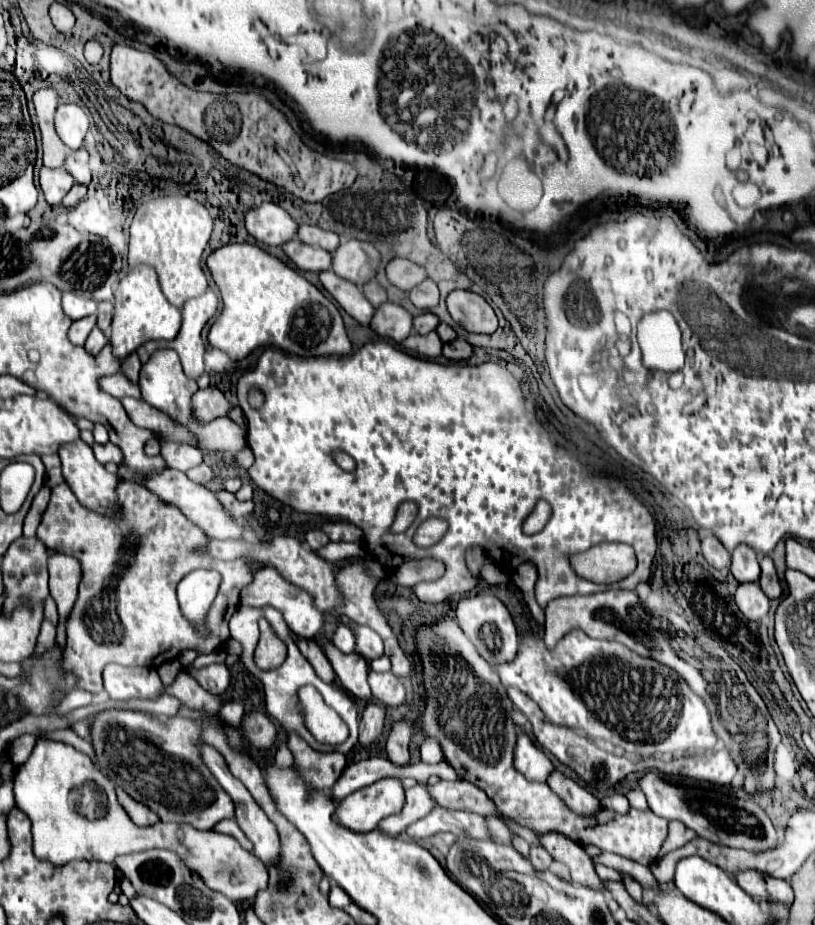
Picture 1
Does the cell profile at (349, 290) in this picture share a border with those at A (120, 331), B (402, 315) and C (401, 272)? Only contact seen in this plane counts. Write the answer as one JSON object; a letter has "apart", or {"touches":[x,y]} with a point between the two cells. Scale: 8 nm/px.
{"A":"apart","B":{"touches":[372,317]},"C":"apart"}

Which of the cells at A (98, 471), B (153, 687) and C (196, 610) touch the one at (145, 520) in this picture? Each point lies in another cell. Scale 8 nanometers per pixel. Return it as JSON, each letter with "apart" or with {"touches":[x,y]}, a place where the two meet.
{"A":{"touches":[90,507]},"B":{"touches":[110,663]},"C":{"touches":[209,606]}}

